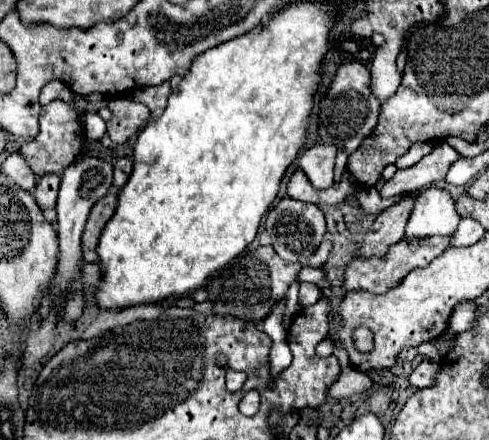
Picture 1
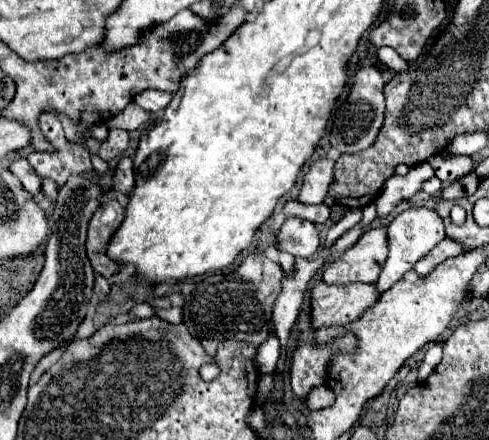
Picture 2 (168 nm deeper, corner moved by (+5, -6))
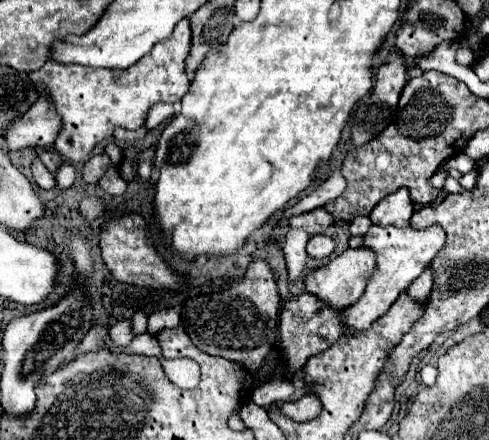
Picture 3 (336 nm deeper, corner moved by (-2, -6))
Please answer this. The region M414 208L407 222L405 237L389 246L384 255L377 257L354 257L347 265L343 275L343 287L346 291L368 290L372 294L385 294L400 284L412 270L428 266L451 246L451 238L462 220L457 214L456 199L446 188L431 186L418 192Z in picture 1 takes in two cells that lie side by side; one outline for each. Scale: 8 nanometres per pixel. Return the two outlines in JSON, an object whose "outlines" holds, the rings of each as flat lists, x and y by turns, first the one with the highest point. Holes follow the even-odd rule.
{"outlines":[[[430,185,418,193,407,222,405,238,453,235,462,217,457,214,456,199,450,191]],[[435,235,433,237,414,238,408,240,402,238,396,244,389,246,388,251,384,255,377,257,354,257,352,262,347,265,345,274,343,275,343,287,346,291,351,290,368,290,372,294,385,294,391,288,400,284,401,280,412,270,428,266,434,258,437,258,451,246,451,238,453,235]]]}

